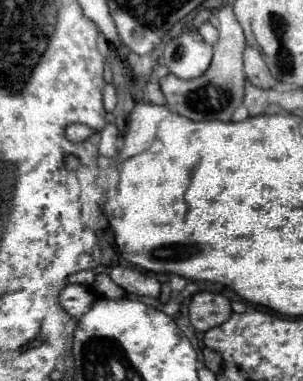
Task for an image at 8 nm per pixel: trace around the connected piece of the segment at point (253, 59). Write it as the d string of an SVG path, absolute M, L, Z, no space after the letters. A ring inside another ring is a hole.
M246 45L244 49L244 71L246 71L246 77L252 85L256 87L262 87L262 89L268 89L276 83L276 79L272 79L260 51L256 51L254 47Z

